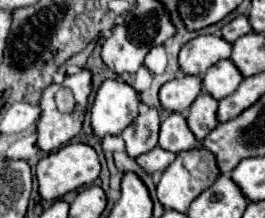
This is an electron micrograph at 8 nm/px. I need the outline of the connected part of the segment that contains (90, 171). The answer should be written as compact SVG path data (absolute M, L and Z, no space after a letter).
M78 142L78 144L66 144L56 152L50 152L48 156L44 156L38 162L36 168L36 178L38 178L38 188L40 188L40 196L44 200L58 200L64 194L84 186L84 184L92 184L100 174L100 160L96 150L90 144Z

